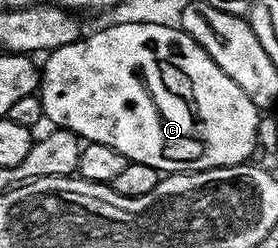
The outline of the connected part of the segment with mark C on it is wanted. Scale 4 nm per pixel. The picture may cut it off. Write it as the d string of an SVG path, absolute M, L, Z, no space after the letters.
M122 21L119 25L110 25L107 29L98 29L95 33L79 36L78 40L68 43L59 49L49 50L46 66L43 64L40 69L40 98L42 102L42 112L45 120L51 121L51 126L59 129L69 129L71 133L77 135L83 142L104 143L120 155L124 155L127 162L135 161L144 163L148 167L157 169L159 174L169 175L172 173L195 173L201 169L215 169L225 165L240 165L251 160L250 152L254 149L254 144L258 141L258 116L260 110L258 106L240 91L240 87L196 43L189 37L181 27L174 29L170 25L157 25L154 21Z

